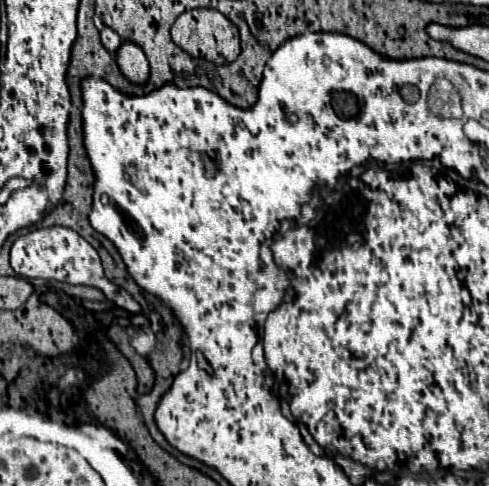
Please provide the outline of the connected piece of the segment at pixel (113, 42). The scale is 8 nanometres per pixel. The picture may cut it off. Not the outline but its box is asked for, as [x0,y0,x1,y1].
[101,25,121,55]

